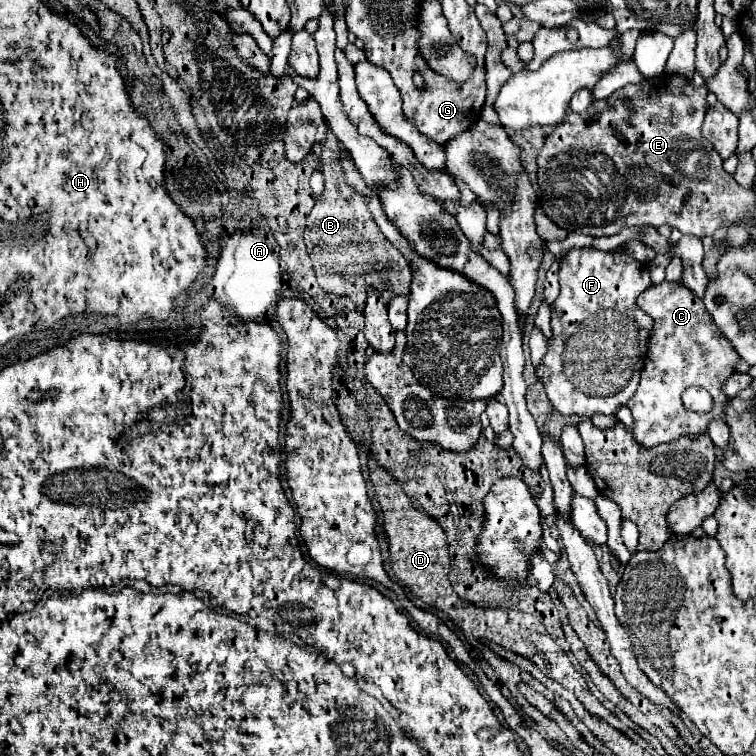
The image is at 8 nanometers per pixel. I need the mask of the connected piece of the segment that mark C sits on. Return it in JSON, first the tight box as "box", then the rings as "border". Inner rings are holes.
{"box":[627,282,741,448],"border":[[[661,282],[649,286],[641,300],[641,310],[649,312],[655,320],[655,334],[649,340],[647,364],[641,372],[641,382],[635,396],[627,402],[633,414],[633,432],[641,446],[653,448],[663,442],[671,442],[679,436],[699,436],[707,432],[711,420],[723,420],[729,396],[723,392],[723,384],[735,372],[741,356],[735,352],[733,344],[721,336],[709,316],[701,298],[689,288],[675,282]],[[689,386],[703,386],[715,400],[713,410],[707,414],[691,412],[683,406],[681,394]]]}

